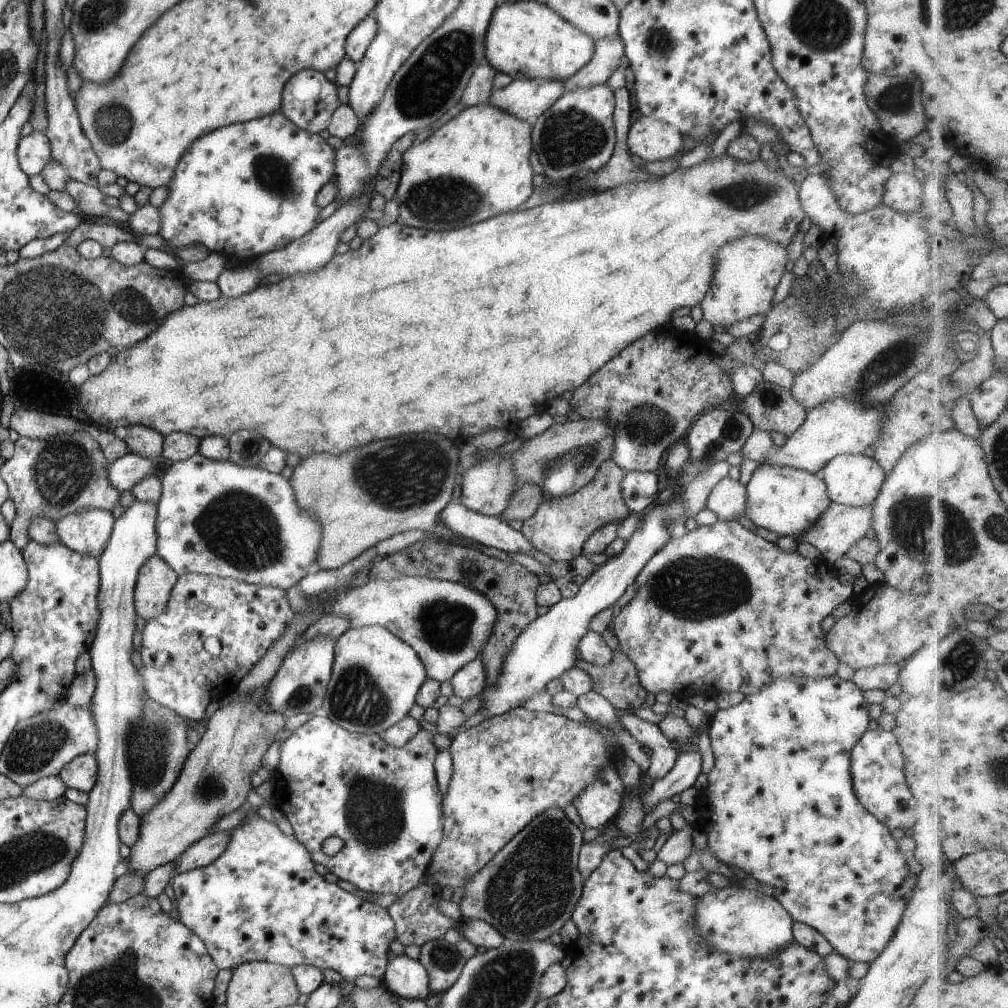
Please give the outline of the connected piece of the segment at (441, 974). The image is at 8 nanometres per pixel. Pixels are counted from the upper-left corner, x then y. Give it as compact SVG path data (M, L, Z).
M443 936L424 942L418 963L427 971L430 995L444 993L457 980L465 961L455 945L447 943Z

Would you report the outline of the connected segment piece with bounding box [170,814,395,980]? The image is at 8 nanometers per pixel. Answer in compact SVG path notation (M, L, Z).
M257 814L252 815L234 831L231 831L229 842L226 844L224 851L213 862L202 866L200 869L191 869L180 873L179 876L170 878L174 896L174 914L191 932L194 932L201 939L206 951L218 969L232 971L236 966L249 961L267 961L289 968L293 968L295 965L309 965L318 968L321 972L325 969L331 969L344 979L354 980L356 976L367 974L376 976L381 980L389 958L389 945L395 938L394 922L391 920L389 913L377 904L361 900L357 896L344 891L335 883L326 882L321 875L313 871L314 865L311 855L300 842L297 842L297 839L294 840L289 838L289 836L285 836L283 832L278 830L277 826L268 823L265 819L257 816Z

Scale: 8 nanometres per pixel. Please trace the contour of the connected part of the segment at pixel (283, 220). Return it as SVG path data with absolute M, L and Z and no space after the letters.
M280 110L258 119L251 119L241 124L230 124L229 126L225 126L225 128L212 130L210 133L192 141L187 150L178 158L176 167L174 168L174 175L165 185L169 189L169 195L163 204L158 207L161 215L161 228L158 234L167 240L167 245L171 250L175 250L181 244L201 244L209 252L219 252L221 256L232 256L239 263L246 263L249 261L249 258L253 259L266 252L283 248L296 238L302 237L317 224L318 213L321 208L318 208L316 205L315 197L317 191L330 180L333 169L334 150L327 145L325 139L321 138L319 133L311 134L297 128L284 117L284 114Z

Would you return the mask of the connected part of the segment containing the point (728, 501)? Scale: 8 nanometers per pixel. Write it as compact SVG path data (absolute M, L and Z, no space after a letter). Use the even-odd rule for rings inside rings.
M726 475L712 487L706 498L705 506L716 514L716 518L719 521L736 520L736 517L745 516L746 514L745 491L745 485L740 484L738 481L729 479Z

